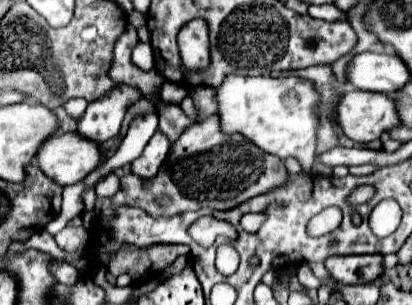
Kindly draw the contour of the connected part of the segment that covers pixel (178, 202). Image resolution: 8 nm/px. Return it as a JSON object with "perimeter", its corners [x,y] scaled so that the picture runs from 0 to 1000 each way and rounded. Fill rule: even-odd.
{"perimeter":[[[517,377],[468,403],[415,475],[415,495],[376,580],[347,587],[323,567],[294,580],[294,620],[269,652],[235,652],[231,698],[245,698],[240,718],[260,718],[269,679],[289,672],[337,679],[371,711],[420,711],[493,679],[556,692],[600,652],[687,613],[697,593],[701,574],[677,515],[629,495],[614,469],[600,469],[590,443],[541,443],[532,430],[532,384]]]}

